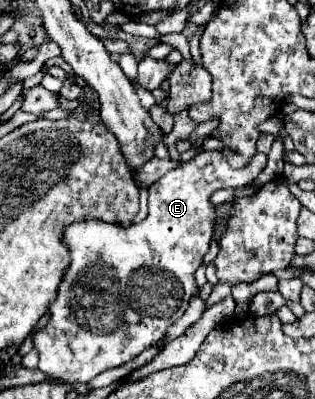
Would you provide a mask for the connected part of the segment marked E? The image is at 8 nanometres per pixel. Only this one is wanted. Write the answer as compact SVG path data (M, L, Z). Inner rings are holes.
M201 151L149 187L149 215L141 223L123 227L119 223L89 219L67 225L63 229L63 245L67 247L71 261L61 279L57 299L49 309L49 323L31 335L33 345L39 351L39 369L49 377L67 383L87 383L101 371L119 367L137 357L139 351L161 341L167 329L185 313L189 299L199 291L193 273L207 253L215 221L215 209L209 197L223 187L249 185L265 163L267 157L257 153L247 167L231 169L219 151Z

